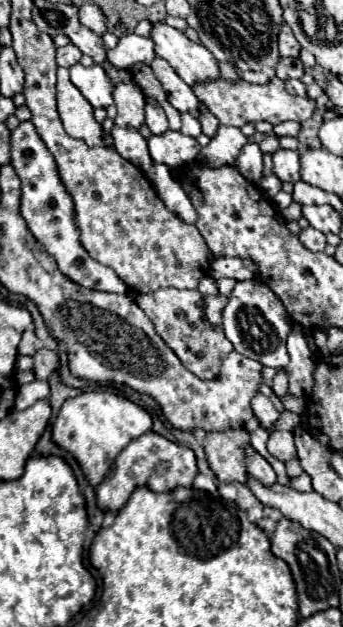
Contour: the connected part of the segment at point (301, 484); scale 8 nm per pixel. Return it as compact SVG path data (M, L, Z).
M305 472L301 476L297 476L297 478L291 478L291 486L293 486L293 490L299 490L299 492L311 492L313 490L311 478L307 478Z

